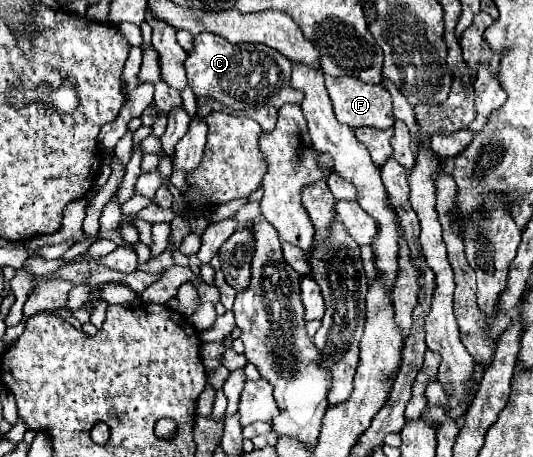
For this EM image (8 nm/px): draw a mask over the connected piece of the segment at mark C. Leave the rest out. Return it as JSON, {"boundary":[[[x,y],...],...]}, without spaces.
{"boundary":[[[200,33],[194,37],[194,49],[188,53],[188,59],[186,59],[186,73],[188,73],[188,85],[194,89],[194,93],[198,97],[206,95],[206,97],[214,97],[216,101],[220,101],[222,105],[226,107],[232,107],[232,109],[248,109],[248,107],[276,107],[280,109],[282,105],[286,103],[302,103],[304,99],[304,93],[302,91],[296,91],[292,85],[290,85],[290,59],[286,59],[282,53],[270,49],[270,47],[264,47],[264,45],[252,45],[252,43],[242,43],[240,47],[238,45],[232,45],[228,43],[226,39],[222,39],[220,35],[214,35],[214,33]]]}

